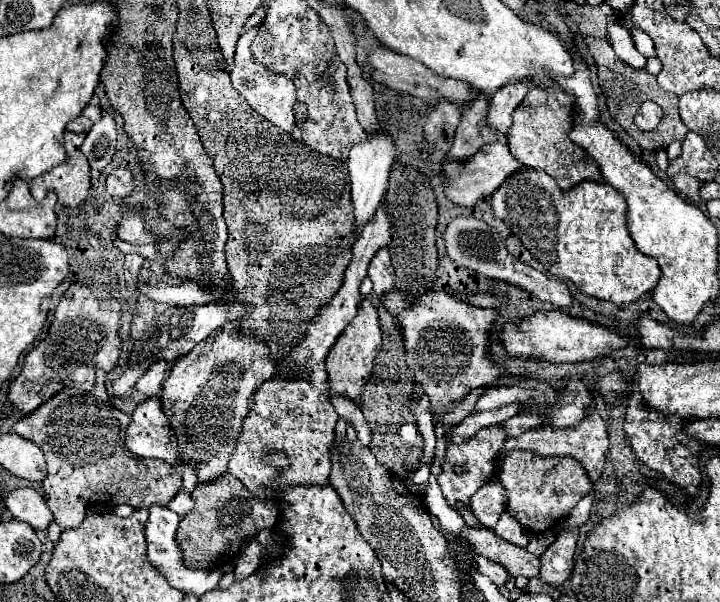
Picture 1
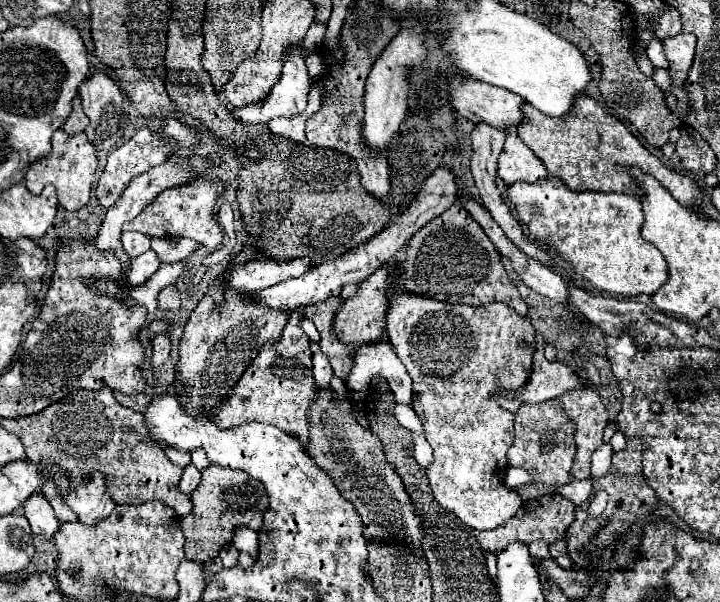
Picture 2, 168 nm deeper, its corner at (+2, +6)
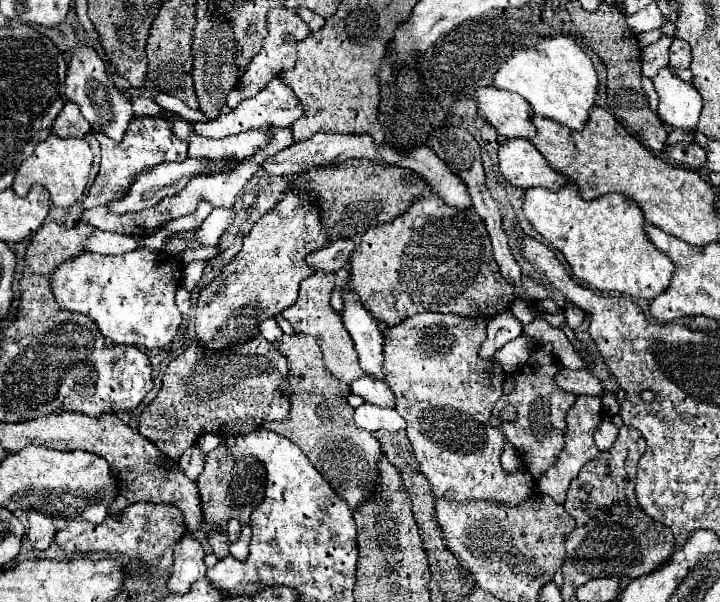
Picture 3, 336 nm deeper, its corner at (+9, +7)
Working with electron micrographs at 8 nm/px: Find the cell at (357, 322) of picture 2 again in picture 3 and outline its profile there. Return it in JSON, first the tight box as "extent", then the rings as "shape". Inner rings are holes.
{"extent":[351,191,515,325],"shape":[[[433,191],[419,197],[397,219],[371,227],[363,235],[351,257],[351,283],[361,297],[361,303],[375,315],[377,321],[387,325],[397,325],[399,321],[423,311],[493,319],[507,311],[515,301],[511,285],[503,279],[499,265],[493,259],[485,221],[473,209],[455,209],[445,205],[445,201]]]}

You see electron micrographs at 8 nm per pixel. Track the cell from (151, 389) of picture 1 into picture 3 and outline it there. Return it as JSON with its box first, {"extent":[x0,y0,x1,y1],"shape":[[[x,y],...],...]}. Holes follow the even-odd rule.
{"extent":[51,247,185,351],"shape":[[[143,247],[123,255],[81,253],[51,273],[51,289],[59,309],[87,315],[103,337],[151,351],[169,345],[181,325],[175,293],[181,285],[183,269],[185,263],[163,249],[149,251]]]}

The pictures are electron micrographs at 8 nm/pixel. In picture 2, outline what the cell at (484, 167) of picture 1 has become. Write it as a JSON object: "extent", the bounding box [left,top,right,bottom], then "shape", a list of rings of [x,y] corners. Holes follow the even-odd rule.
{"extent":[498,132,548,184],"shape":[[[510,132],[506,136],[502,154],[498,156],[498,176],[506,184],[514,184],[518,180],[536,182],[538,178],[546,178],[548,172],[536,154],[518,138],[518,134]]]}

